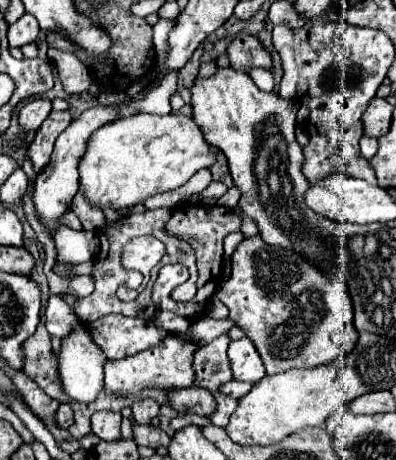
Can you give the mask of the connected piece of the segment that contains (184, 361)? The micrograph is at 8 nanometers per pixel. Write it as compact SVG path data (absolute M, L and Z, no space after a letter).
M199 318L193 328L187 332L187 334L179 334L179 332L171 332L167 334L167 338L163 340L163 344L155 346L155 348L149 348L149 350L143 350L135 356L127 356L123 360L107 360L104 365L104 390L107 394L115 394L115 396L135 396L143 390L149 390L149 388L161 388L161 390L167 390L167 388L183 388L183 386L193 386L193 378L195 378L195 372L191 368L191 352L195 352L195 348L211 342L213 338L221 336L221 334L227 334L229 328L233 326L235 322L229 320L229 318L223 318L223 320L215 320L215 318Z

